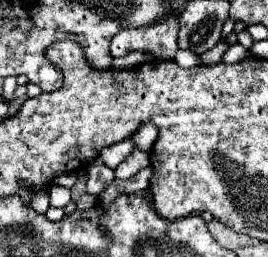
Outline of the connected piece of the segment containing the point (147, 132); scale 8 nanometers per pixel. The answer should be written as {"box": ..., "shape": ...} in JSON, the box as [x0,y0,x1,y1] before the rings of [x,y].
{"box":[131,125,157,151],"shape":[[[143,125],[131,139],[141,151],[151,151],[153,141],[157,139],[157,129],[153,129],[153,125]]]}

